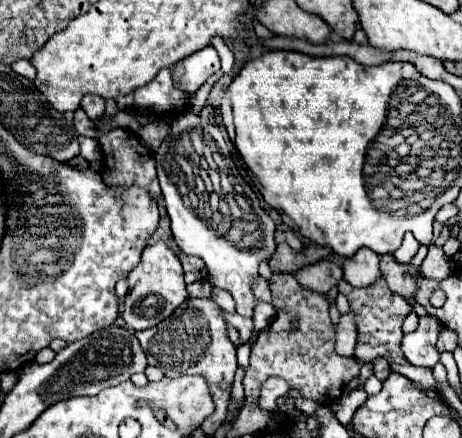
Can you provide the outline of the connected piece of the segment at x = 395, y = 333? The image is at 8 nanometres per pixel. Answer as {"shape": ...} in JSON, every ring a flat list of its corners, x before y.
{"shape":[[379,278,375,284,371,284,367,288,353,288,345,280,339,280,337,288,341,294,347,296,349,304,351,304,351,316,353,316,353,322,357,328,355,358,361,362,371,362,377,356,383,356,389,362,393,372,407,376,409,380,413,380,415,384,419,384,425,390,437,390,437,382,433,380,431,370,429,368,415,368,413,364,409,364,399,348,401,338,403,338,401,324,411,314,411,306,407,304,407,300,403,296,397,296,395,292,391,292,383,278]]}

